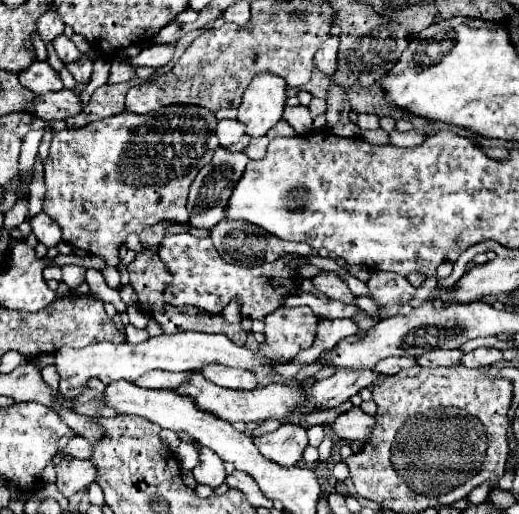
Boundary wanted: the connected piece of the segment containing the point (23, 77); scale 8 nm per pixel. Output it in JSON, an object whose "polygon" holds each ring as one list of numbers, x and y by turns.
{"polygon":[[34,61,26,71,18,75,18,79,28,91,36,95,48,91,60,91,64,87,58,73,46,61]]}

